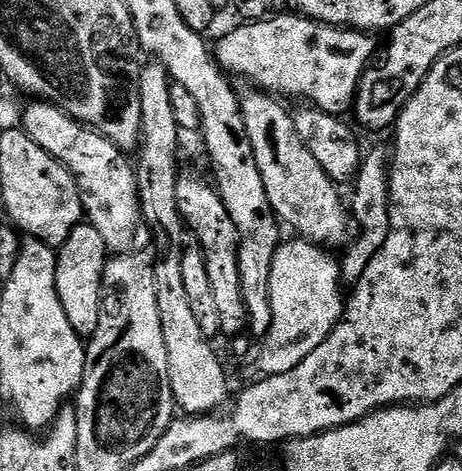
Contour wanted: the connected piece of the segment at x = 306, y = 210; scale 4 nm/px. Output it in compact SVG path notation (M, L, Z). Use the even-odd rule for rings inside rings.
M258 88L248 91L241 98L245 128L249 132L249 144L253 144L253 156L257 156L257 168L261 168L265 196L269 196L273 212L280 223L287 225L288 222L300 239L324 248L342 247L349 238L349 210L344 195L343 198L339 195L340 187L322 170L297 136L292 111L286 110L282 101Z

